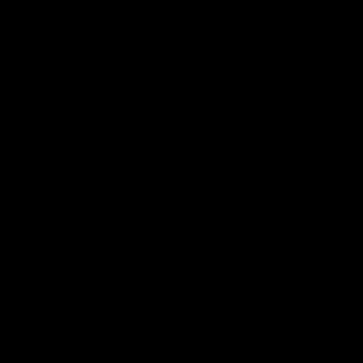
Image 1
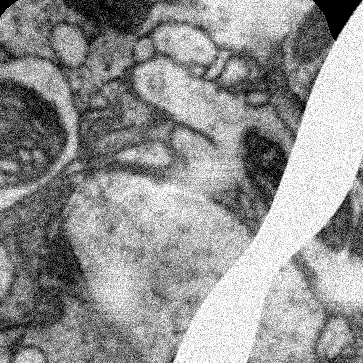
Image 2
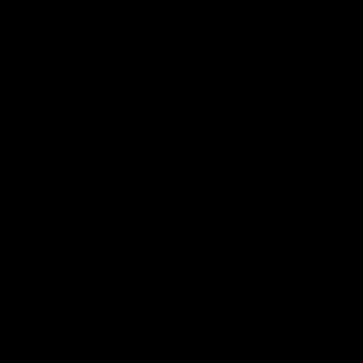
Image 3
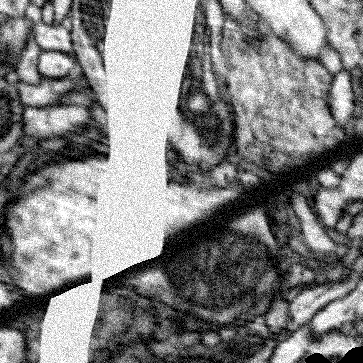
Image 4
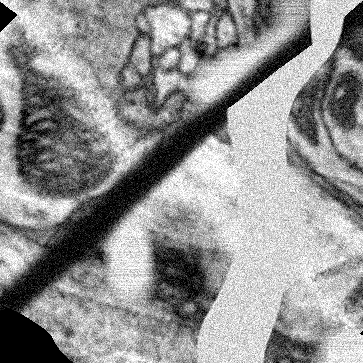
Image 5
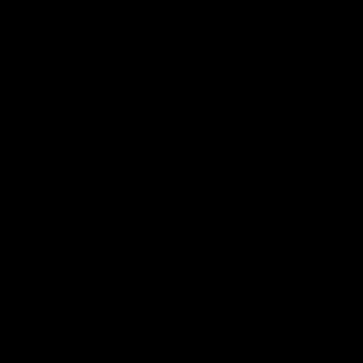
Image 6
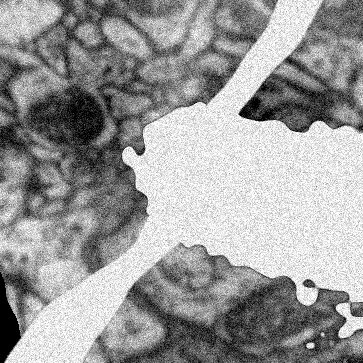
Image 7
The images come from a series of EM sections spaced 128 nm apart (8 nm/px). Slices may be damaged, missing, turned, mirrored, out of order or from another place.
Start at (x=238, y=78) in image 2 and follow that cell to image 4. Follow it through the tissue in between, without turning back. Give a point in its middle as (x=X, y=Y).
(x=54, y=65)

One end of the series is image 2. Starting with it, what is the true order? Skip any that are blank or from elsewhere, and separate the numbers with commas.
2, 5, 7, 4

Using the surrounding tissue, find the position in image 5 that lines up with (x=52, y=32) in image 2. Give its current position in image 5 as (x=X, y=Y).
(x=65, y=13)

